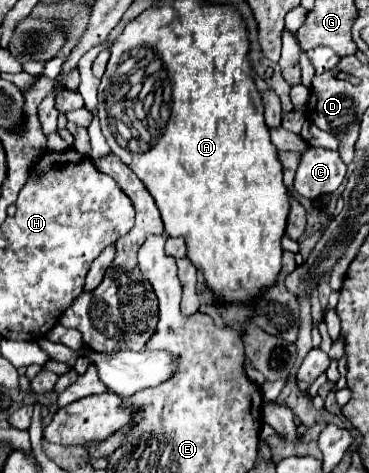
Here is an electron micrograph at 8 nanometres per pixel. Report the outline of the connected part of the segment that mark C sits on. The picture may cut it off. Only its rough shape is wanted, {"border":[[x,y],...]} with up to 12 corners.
{"border":[[310,147],[294,189],[308,199],[334,193],[346,165],[338,151]]}

